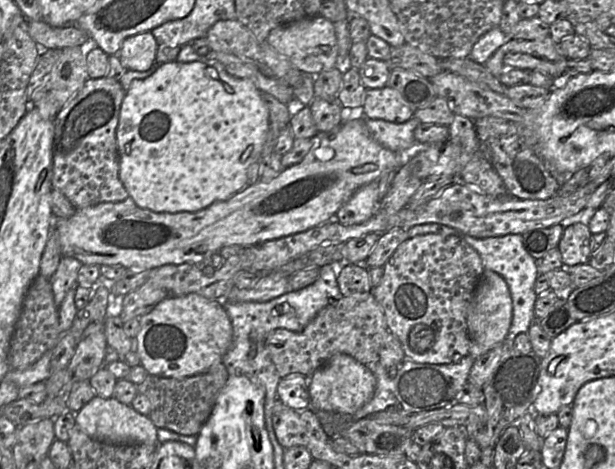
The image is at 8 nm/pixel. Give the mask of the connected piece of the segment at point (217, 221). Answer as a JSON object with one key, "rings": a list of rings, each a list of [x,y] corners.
{"rings":[[[364,117],[343,121],[333,129],[311,147],[300,163],[283,169],[270,182],[248,184],[228,200],[197,212],[157,213],[138,207],[130,197],[121,202],[104,202],[77,209],[71,217],[56,221],[62,256],[73,257],[86,265],[118,264],[126,269],[152,270],[168,264],[199,264],[219,253],[224,246],[261,244],[313,228],[334,217],[359,188],[378,179],[383,172],[398,170],[403,165],[403,154],[379,144],[370,134]]]}

